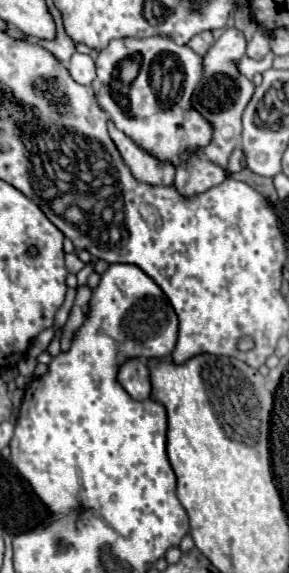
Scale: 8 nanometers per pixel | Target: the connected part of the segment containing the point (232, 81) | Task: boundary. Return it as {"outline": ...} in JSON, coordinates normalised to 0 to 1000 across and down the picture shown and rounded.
{"outline":[[[789,49],[775,52],[775,59],[727,80],[727,87],[699,98],[699,140],[678,154],[678,161],[664,164],[664,188],[685,192],[734,220],[734,241],[706,258],[685,258],[720,279],[734,279],[740,286],[782,293],[789,276],[803,269],[803,262],[824,255],[830,234],[837,234],[837,195],[851,188],[851,182],[865,178],[872,164],[879,164],[879,147],[872,140],[858,140],[844,129],[830,129],[824,119],[824,105],[851,94],[851,70],[844,59],[817,49]]]}

